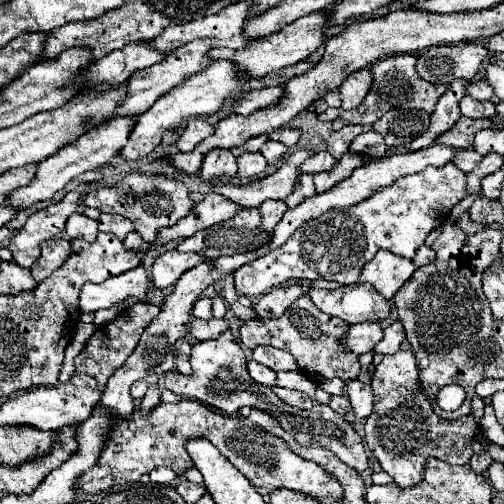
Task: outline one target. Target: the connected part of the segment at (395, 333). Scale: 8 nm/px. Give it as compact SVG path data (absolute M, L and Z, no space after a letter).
M401 321L391 323L383 333L385 333L385 335L383 335L383 339L375 345L373 352L375 354L381 353L381 355L393 355L393 353L397 353L397 351L399 351L401 341L405 339L405 331L403 331Z

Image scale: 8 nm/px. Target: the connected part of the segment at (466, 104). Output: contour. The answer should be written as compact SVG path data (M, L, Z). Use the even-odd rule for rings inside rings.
M465 95L461 101L459 101L459 109L461 109L461 115L469 117L469 119L489 119L489 117L495 117L495 105L491 101L475 101L473 97Z

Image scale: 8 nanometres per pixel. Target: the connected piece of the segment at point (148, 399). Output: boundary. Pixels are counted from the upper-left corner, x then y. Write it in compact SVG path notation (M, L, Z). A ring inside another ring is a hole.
M151 385L149 389L147 389L147 393L145 393L145 397L141 399L141 411L151 411L155 405L159 405L161 403L161 389L159 389L159 385Z

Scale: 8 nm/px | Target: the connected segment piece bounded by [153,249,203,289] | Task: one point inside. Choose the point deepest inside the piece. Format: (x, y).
(170, 266)

